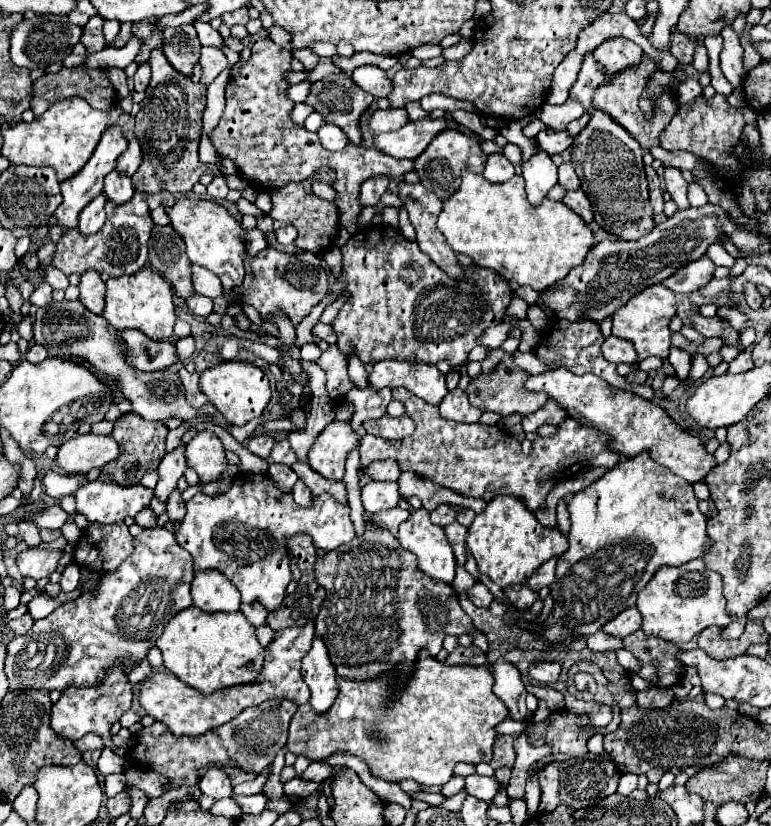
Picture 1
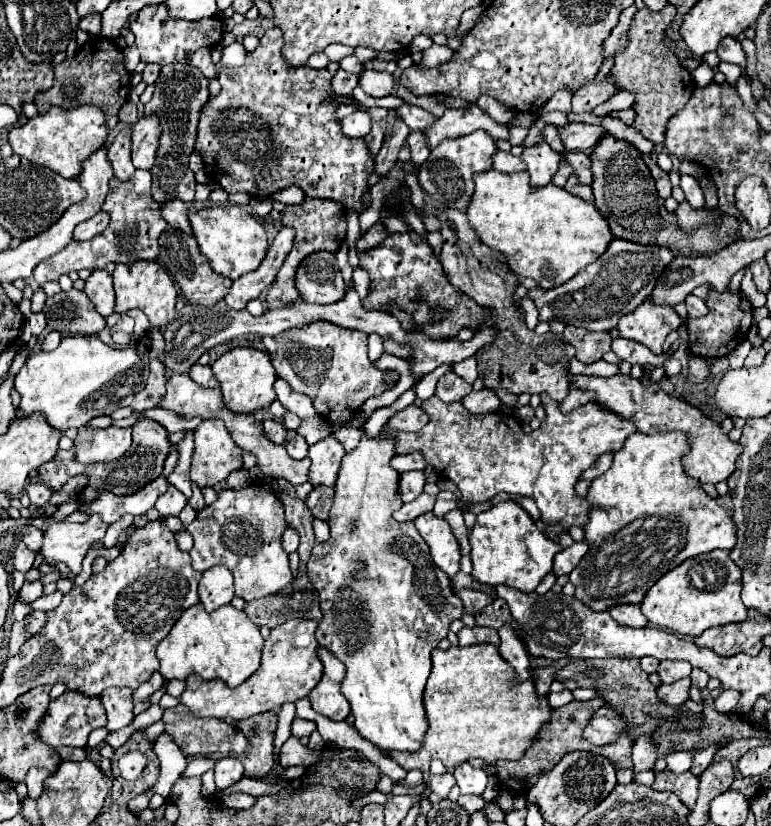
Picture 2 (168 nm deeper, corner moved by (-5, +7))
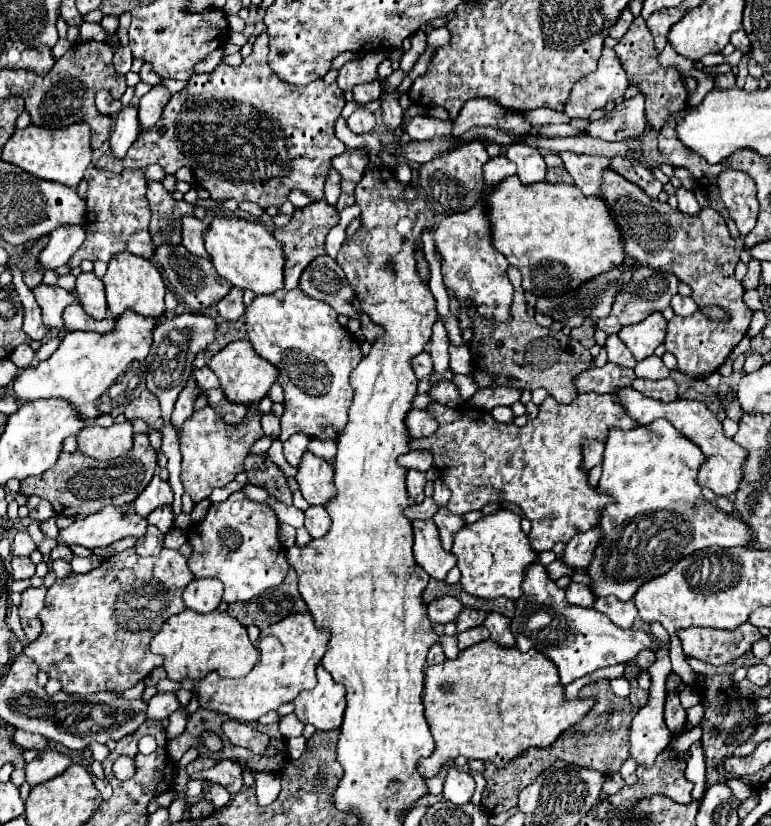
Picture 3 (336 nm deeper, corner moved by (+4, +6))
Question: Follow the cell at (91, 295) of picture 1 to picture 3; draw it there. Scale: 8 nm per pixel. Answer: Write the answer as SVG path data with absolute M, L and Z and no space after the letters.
M80 273L76 277L76 293L82 301L84 311L94 319L104 319L108 315L106 299L104 299L104 285L94 273Z

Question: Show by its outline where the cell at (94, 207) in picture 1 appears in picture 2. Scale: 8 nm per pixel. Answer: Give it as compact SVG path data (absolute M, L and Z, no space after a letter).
M101 210L101 212L97 212L93 218L77 224L77 228L75 228L75 232L73 232L73 240L77 240L77 242L91 240L93 236L101 234L101 232L107 228L107 224L109 224L109 216L107 216L107 212Z

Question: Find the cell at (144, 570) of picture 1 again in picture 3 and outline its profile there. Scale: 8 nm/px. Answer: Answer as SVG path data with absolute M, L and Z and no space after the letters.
M130 547L110 559L104 559L90 573L70 573L66 579L56 579L56 583L48 589L44 609L38 615L38 619L42 621L42 633L22 651L50 679L58 679L62 683L62 691L66 693L88 695L96 691L130 689L138 681L142 681L154 667L162 665L162 657L154 655L148 649L148 643L168 617L186 609L182 593L192 579L194 577L186 565L186 557L182 557L180 551L162 547L160 555L142 557L134 547Z

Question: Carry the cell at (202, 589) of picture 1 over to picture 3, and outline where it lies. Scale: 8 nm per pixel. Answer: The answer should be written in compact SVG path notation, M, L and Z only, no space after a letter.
M194 579L184 591L184 603L196 613L210 613L218 609L222 601L222 581L218 579Z

